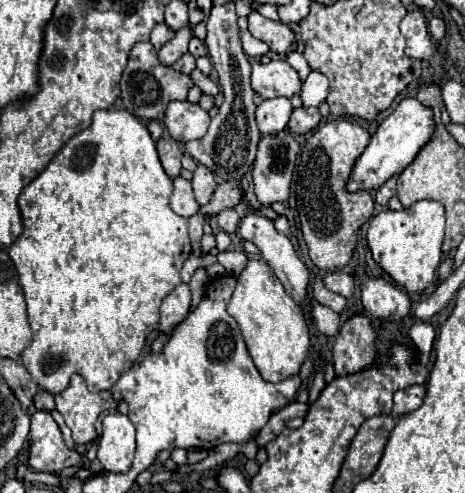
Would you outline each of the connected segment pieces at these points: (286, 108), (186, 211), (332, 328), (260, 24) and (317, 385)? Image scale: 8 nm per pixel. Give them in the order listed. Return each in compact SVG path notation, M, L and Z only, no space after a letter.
M289 98L263 100L263 104L257 106L257 126L261 134L269 136L269 134L277 134L285 130L291 112L293 112L293 106Z
M177 176L173 182L175 182L175 190L171 194L171 210L179 216L185 216L185 218L197 214L199 204L195 202L191 180L185 180L185 178Z
M315 304L313 320L317 330L321 330L327 336L335 336L339 330L339 314L333 312L331 308L325 308L323 304Z
M255 10L249 14L249 32L255 38L263 40L275 54L287 54L295 40L295 34L287 24L269 20Z
M320 371L316 374L313 384L309 390L309 404L312 404L317 400L325 386L326 383L324 379L324 373Z

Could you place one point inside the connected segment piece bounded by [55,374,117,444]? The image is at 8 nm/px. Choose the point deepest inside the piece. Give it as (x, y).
(80, 408)

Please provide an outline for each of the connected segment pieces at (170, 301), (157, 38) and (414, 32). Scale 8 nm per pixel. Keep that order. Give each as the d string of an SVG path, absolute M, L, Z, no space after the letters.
M179 284L161 304L161 318L159 318L159 332L171 334L173 328L187 316L191 306L191 290L187 284Z
M157 24L151 32L151 44L159 50L167 40L171 40L175 36L175 32L167 26L167 24Z
M419 10L409 12L403 20L401 20L401 32L407 38L407 48L405 54L413 60L423 60L429 58L433 52L431 46L431 38L429 38L429 30L427 30L427 22L425 16Z

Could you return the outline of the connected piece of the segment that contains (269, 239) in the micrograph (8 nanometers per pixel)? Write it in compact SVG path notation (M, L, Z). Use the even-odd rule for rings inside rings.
M247 214L239 224L239 234L243 240L249 240L259 248L263 260L271 266L271 270L275 272L275 276L283 284L285 292L297 302L297 306L309 306L309 300L307 300L307 288L309 288L309 278L311 278L309 270L303 264L303 260L299 256L295 256L295 248L289 242L289 238L275 230L273 220L267 216L259 216L259 214Z

